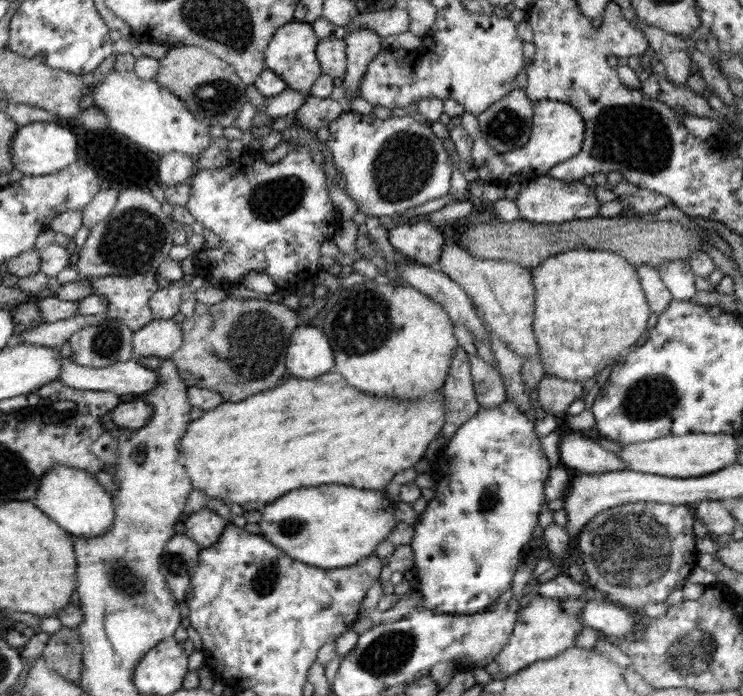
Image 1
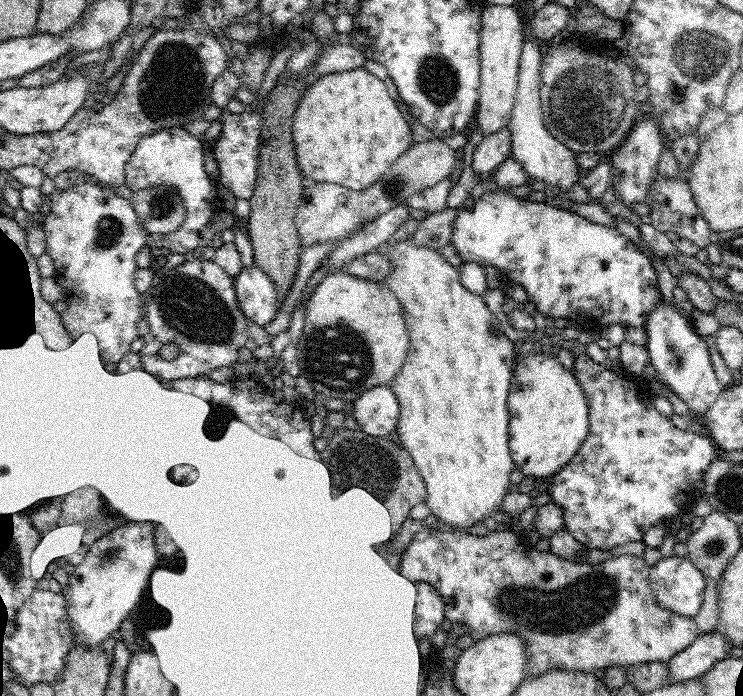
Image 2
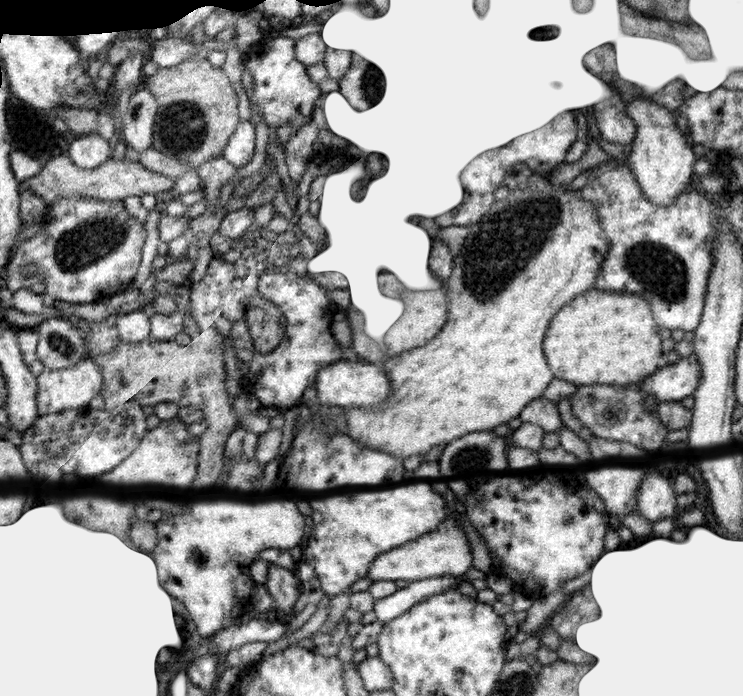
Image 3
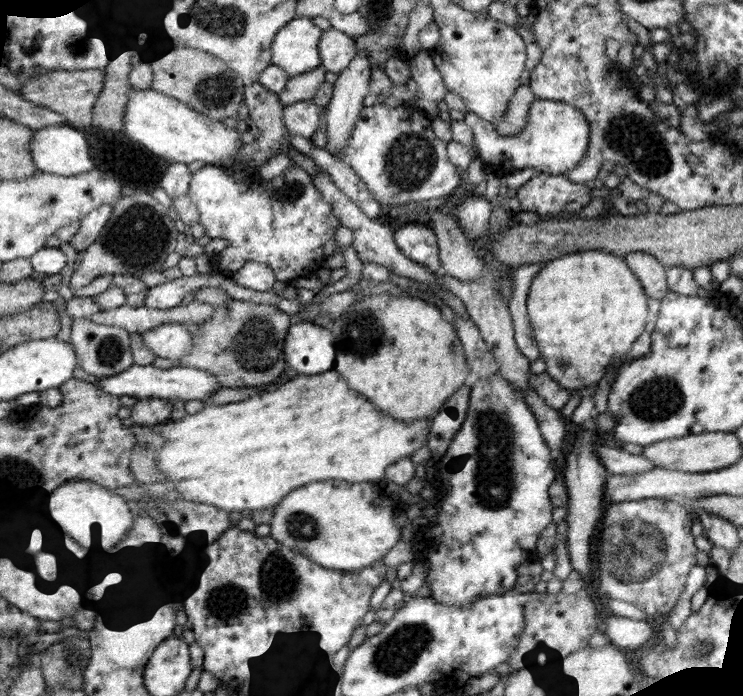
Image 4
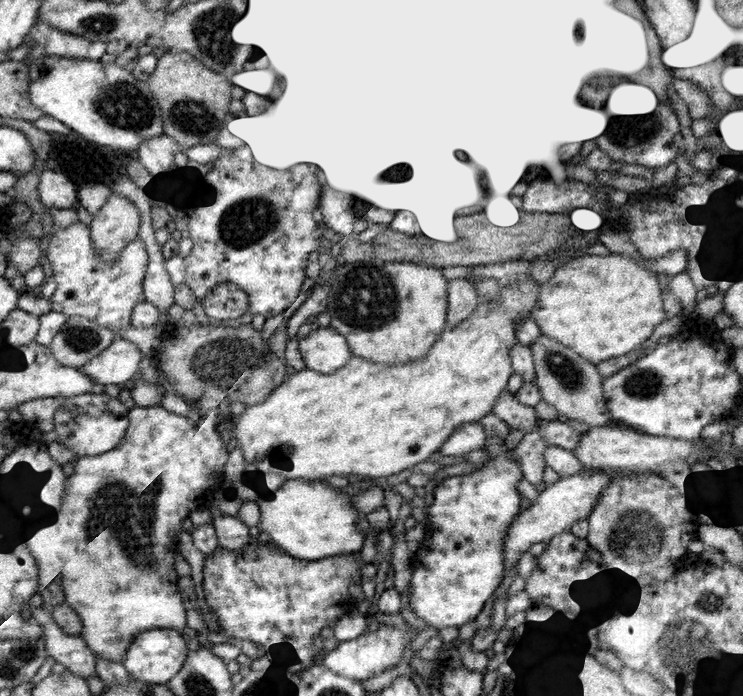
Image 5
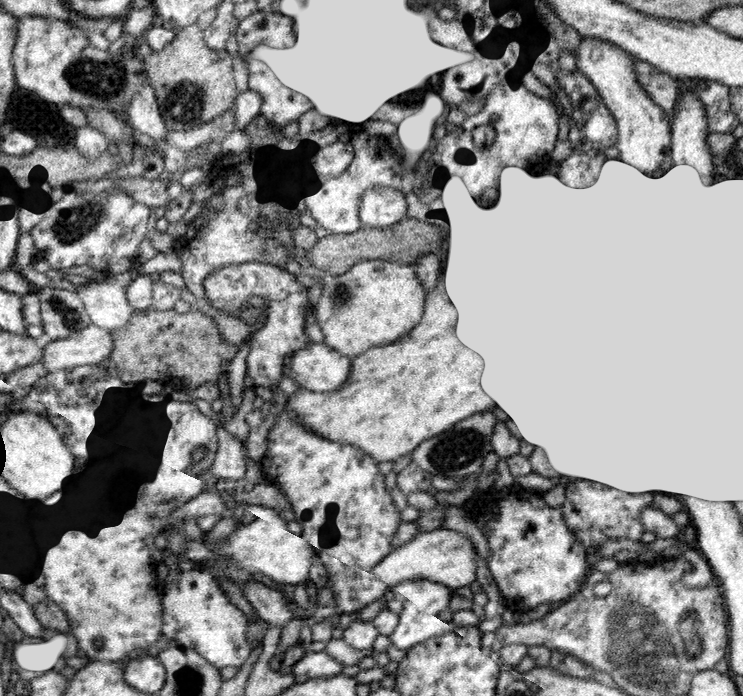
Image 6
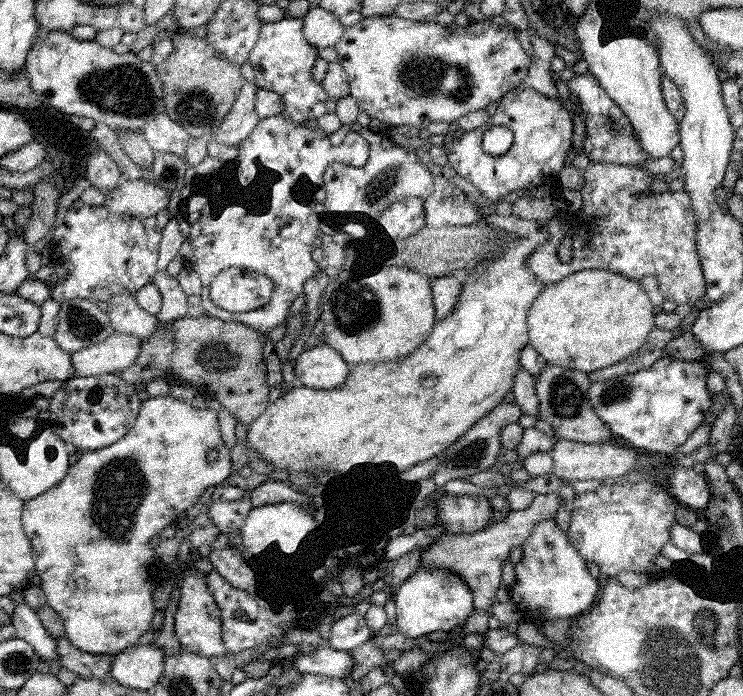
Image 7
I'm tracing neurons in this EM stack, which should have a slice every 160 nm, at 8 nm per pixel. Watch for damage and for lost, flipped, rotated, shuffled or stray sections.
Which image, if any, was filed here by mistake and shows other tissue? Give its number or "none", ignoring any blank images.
none

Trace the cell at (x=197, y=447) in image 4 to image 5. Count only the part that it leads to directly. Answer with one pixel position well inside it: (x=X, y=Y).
(x=367, y=420)

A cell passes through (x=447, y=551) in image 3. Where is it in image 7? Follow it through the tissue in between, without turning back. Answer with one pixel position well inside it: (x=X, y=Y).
(x=478, y=558)

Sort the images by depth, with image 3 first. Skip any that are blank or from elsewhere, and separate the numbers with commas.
3, 6, 7, 5, 2, 1, 4

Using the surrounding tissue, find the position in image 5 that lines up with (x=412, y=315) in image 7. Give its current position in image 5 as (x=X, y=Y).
(x=422, y=304)

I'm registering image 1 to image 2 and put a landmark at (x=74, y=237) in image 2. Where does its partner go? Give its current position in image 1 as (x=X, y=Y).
(x=465, y=44)

